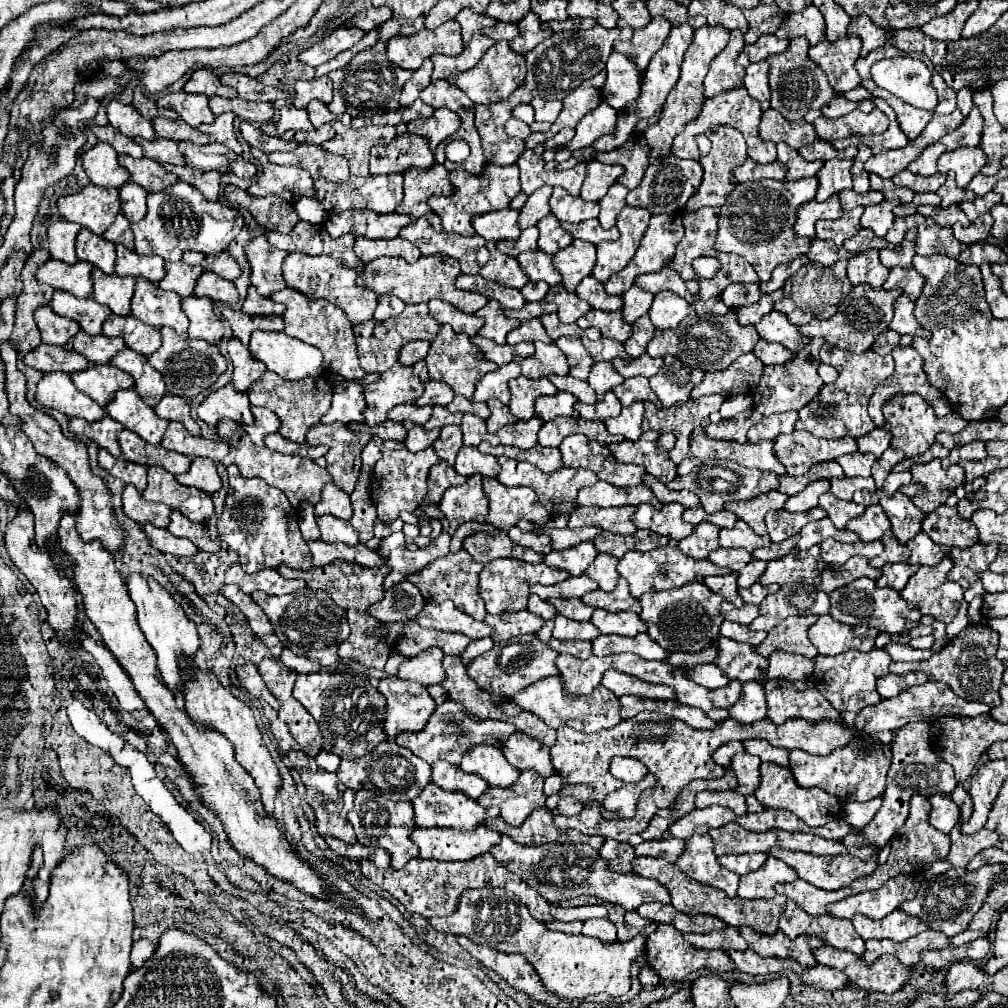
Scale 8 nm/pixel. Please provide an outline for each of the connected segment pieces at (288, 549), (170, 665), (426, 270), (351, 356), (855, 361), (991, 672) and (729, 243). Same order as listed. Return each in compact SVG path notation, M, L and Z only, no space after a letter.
M234 464L228 466L228 482L224 512L218 518L218 536L238 554L242 570L252 574L264 568L276 570L280 564L298 570L312 568L308 544L298 530L298 514L288 498L278 488L268 486L262 478L242 478Z
M134 572L126 578L126 586L128 586L130 598L138 610L140 630L144 632L146 640L150 642L150 646L154 648L154 652L158 656L158 670L162 674L162 680L170 690L176 690L182 684L178 656L186 656L188 660L192 660L200 648L196 624L186 618L182 606L168 594L168 590L164 586L160 586L156 580L152 580L150 576L140 576Z
M446 254L422 256L414 264L408 264L402 258L378 258L366 264L366 270L356 278L356 284L360 288L368 288L376 292L378 296L394 294L406 304L420 304L432 298L440 298L440 300L454 304L458 310L464 310L466 314L474 314L488 302L488 298L484 298L484 294L472 294L472 292L458 290L454 286L454 280L458 278L458 274L460 274L460 264L456 262L456 258L450 258Z
M284 288L276 294L270 296L274 302L282 302L286 306L284 312L284 322L286 328L284 332L288 336L294 336L306 344L316 346L322 354L324 354L324 362L326 362L326 372L330 374L340 374L346 380L356 380L364 376L364 370L360 368L358 356L356 356L356 340L354 340L354 332L352 332L352 324L348 322L346 314L334 306L332 302L326 300L310 300L304 294L298 294L292 288Z
M824 344L820 350L820 360L838 370L838 380L834 384L826 384L820 390L820 394L816 394L816 398L800 410L796 428L808 430L816 438L824 438L824 440L834 440L834 438L844 438L844 436L858 438L858 436L864 436L870 430L874 430L876 424L872 422L872 418L868 418L866 406L868 406L868 400L870 400L874 388L882 380L892 376L892 372L894 372L892 356L880 356L872 350L868 350L864 354L856 354L856 352L838 350L838 348Z
M970 624L956 638L952 638L940 652L936 652L930 660L892 662L890 672L898 674L898 676L904 676L908 672L924 672L930 678L948 684L964 700L974 700L974 702L984 702L988 706L998 706L1000 704L998 688L1002 686L1004 662L996 660L996 646L998 646L998 634L992 628L988 628L986 624Z
M816 176L802 178L796 182L758 180L758 182L736 184L736 190L728 194L724 206L720 208L716 250L732 252L746 258L756 270L758 278L766 282L776 266L788 264L796 256L808 252L812 240L798 236L794 232L794 222L800 204L812 200L816 196L816 190L818 190Z

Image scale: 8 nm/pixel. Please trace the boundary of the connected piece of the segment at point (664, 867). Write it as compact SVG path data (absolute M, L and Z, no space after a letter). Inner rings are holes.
M634 858L634 874L640 874L644 878L652 878L652 880L658 880L664 888L668 888L670 896L672 896L672 906L684 914L710 914L710 916L716 916L720 918L724 924L728 926L734 926L734 928L740 928L740 926L750 926L752 930L756 932L762 932L762 934L776 934L778 932L778 920L784 912L784 906L786 906L786 898L776 894L772 900L740 900L738 896L736 898L728 898L724 894L724 890L714 890L706 884L700 884L696 880L690 880L688 876L684 876L676 864L672 862L664 862L662 858Z

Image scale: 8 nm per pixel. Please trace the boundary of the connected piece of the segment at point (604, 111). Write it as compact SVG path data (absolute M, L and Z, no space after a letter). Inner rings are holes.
M602 102L598 108L588 112L586 118L578 122L576 136L572 138L572 142L566 144L566 148L574 152L590 146L596 138L604 134L612 134L616 130L616 118L618 118L618 112L612 110L612 106L608 106L606 102Z

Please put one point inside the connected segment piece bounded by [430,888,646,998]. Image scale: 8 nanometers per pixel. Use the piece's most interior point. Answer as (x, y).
(572, 965)

